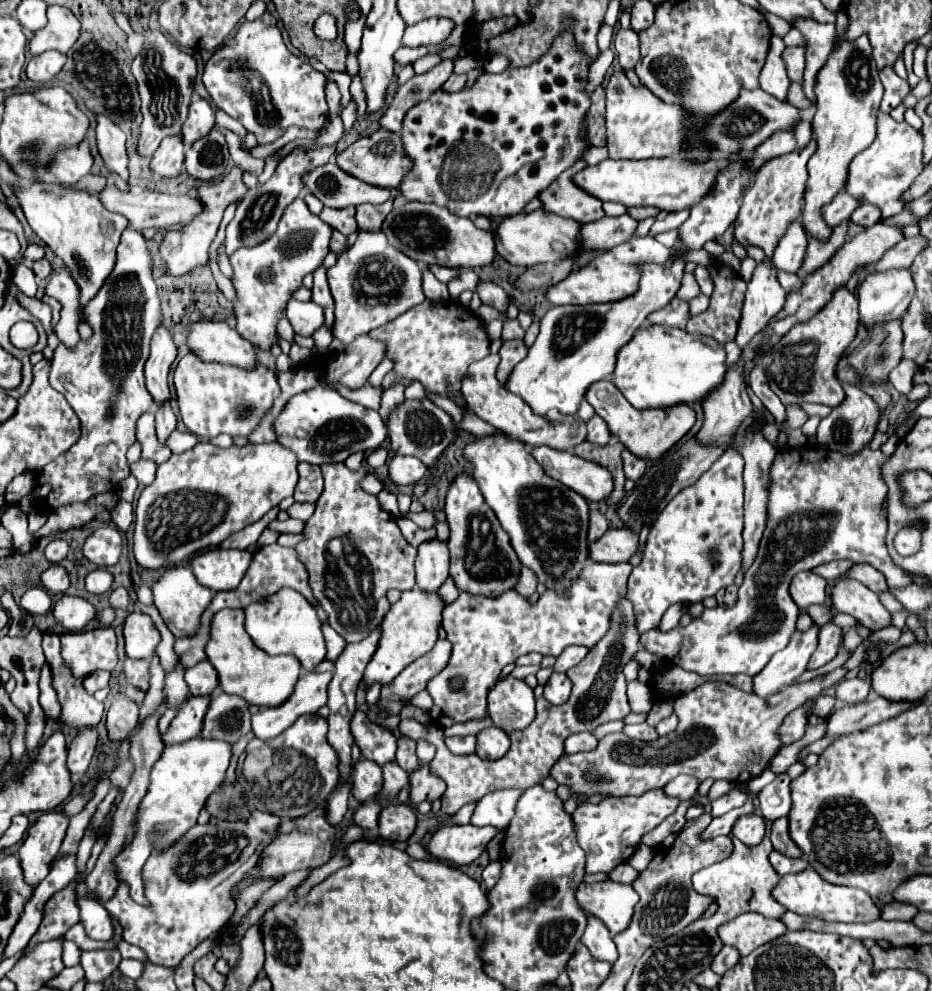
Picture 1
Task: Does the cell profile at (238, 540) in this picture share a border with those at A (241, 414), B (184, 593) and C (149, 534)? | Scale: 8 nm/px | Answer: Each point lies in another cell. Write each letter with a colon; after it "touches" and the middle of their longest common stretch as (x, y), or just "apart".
A: apart
B: apart
C: touches (247, 525)

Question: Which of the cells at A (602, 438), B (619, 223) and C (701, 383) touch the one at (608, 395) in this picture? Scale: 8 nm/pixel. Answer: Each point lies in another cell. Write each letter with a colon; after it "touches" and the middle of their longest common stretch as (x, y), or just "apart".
A: touches (606, 424)
B: apart
C: touches (648, 408)

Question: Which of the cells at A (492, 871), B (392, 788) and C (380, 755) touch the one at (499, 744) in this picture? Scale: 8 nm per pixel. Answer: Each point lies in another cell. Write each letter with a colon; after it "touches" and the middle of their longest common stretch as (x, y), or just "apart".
A: apart
B: apart
C: apart

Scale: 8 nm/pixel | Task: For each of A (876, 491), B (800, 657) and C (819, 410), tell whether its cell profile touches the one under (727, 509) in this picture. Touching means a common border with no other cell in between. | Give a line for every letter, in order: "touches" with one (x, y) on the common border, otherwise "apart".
A: touches (648, 630)
B: apart
C: apart

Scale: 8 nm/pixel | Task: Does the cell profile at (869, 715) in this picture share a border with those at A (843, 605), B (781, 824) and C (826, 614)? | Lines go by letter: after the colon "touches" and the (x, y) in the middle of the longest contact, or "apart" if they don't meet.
A: apart
B: apart
C: apart

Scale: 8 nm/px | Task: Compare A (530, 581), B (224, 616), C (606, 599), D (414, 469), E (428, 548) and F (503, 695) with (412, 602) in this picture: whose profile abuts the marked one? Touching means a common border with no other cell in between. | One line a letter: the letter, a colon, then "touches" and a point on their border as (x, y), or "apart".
A: apart
B: apart
C: touches (442, 613)
D: apart
E: touches (425, 590)
F: apart

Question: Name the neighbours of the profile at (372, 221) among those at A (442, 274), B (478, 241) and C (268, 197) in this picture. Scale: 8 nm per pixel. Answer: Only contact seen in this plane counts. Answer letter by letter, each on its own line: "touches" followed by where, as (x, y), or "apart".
A: apart
B: touches (386, 216)
C: apart

